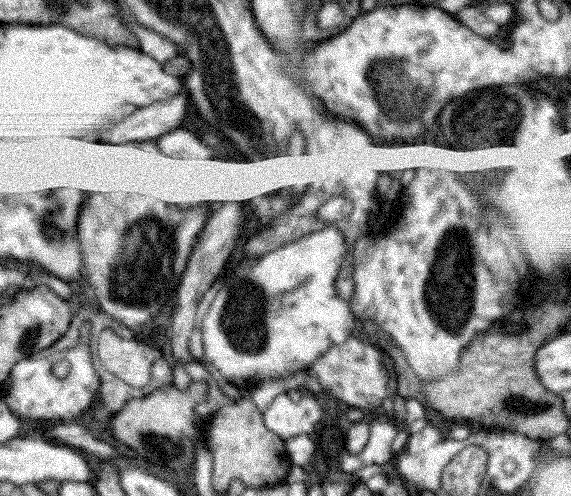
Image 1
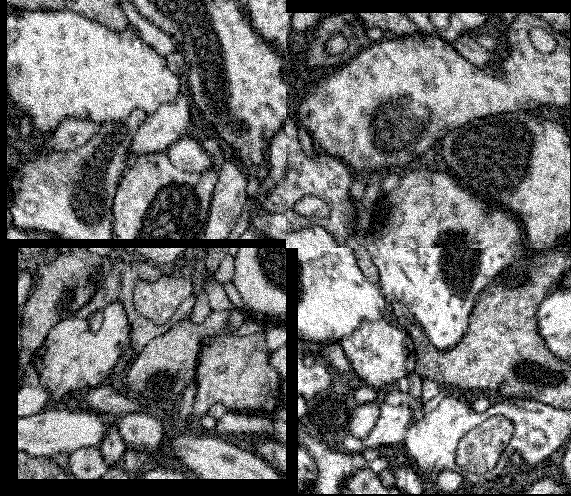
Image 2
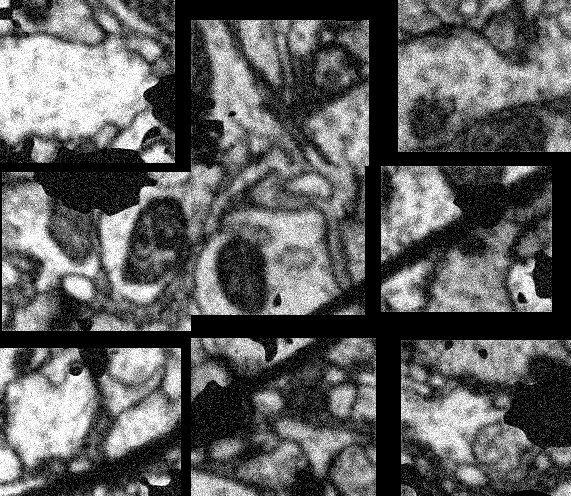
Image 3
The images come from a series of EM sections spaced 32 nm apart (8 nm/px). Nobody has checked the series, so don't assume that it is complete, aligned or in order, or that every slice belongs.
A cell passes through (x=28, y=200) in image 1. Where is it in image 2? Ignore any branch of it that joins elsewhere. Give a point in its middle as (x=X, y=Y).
(x=71, y=197)

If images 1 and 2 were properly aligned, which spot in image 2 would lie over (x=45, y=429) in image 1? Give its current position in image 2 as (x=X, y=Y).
(x=71, y=398)

